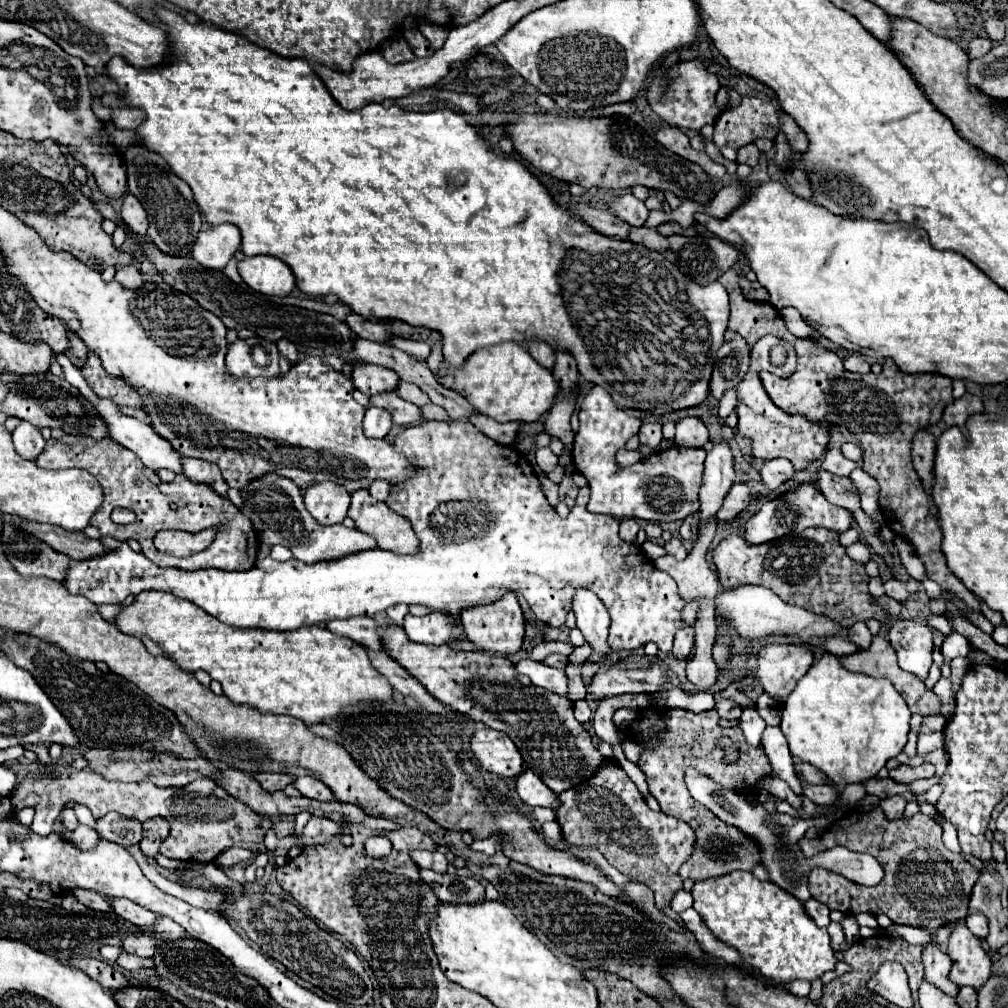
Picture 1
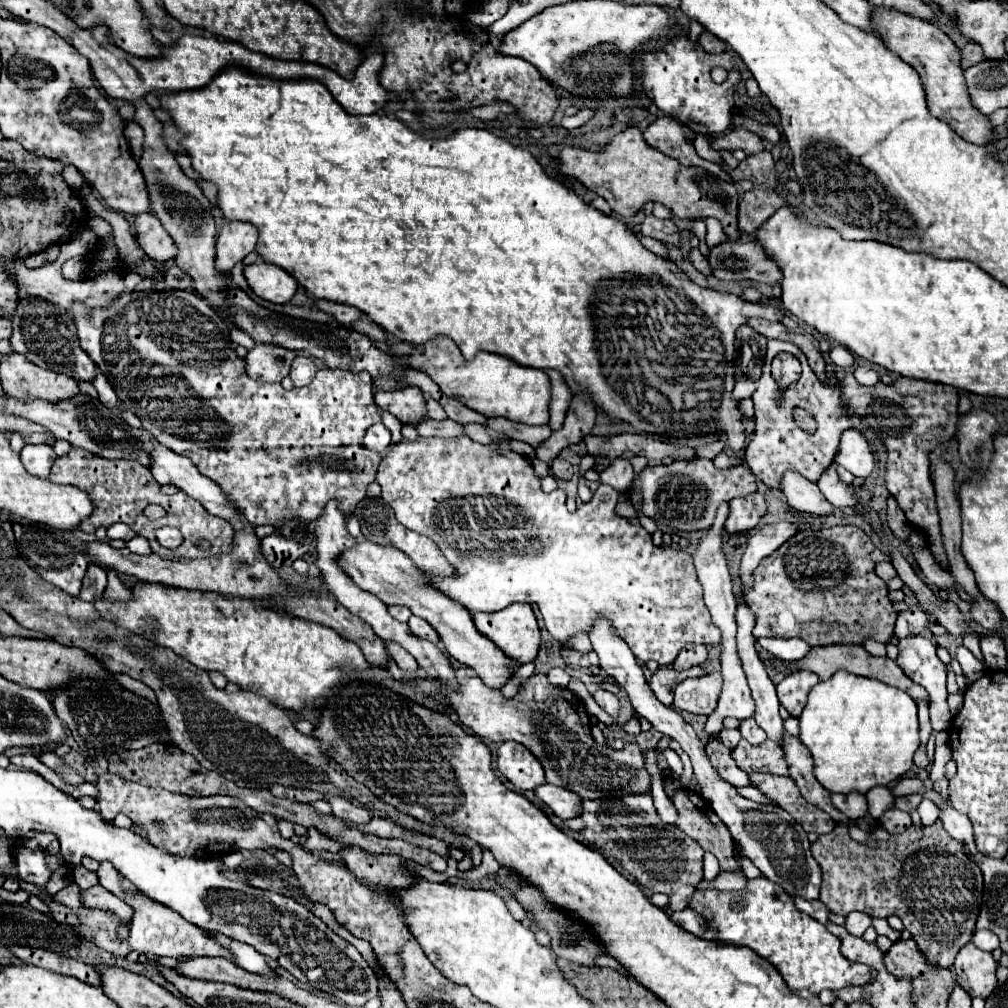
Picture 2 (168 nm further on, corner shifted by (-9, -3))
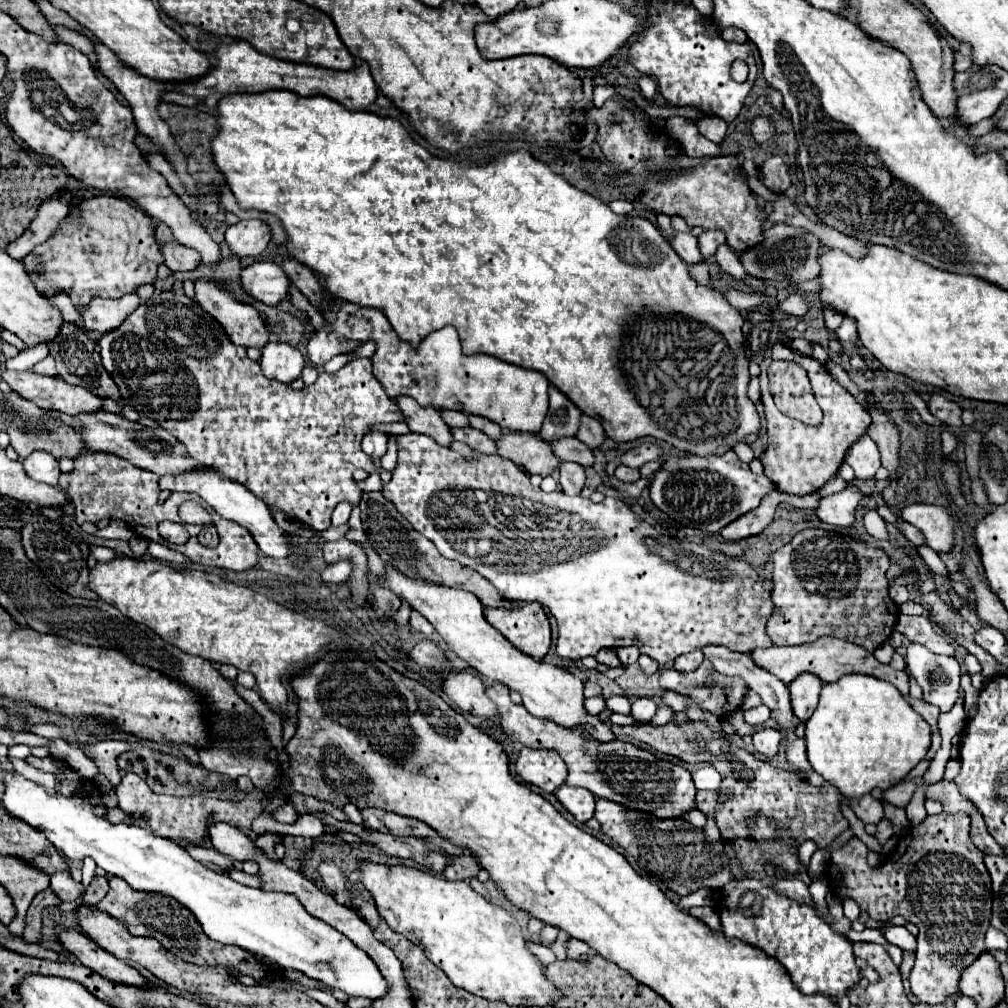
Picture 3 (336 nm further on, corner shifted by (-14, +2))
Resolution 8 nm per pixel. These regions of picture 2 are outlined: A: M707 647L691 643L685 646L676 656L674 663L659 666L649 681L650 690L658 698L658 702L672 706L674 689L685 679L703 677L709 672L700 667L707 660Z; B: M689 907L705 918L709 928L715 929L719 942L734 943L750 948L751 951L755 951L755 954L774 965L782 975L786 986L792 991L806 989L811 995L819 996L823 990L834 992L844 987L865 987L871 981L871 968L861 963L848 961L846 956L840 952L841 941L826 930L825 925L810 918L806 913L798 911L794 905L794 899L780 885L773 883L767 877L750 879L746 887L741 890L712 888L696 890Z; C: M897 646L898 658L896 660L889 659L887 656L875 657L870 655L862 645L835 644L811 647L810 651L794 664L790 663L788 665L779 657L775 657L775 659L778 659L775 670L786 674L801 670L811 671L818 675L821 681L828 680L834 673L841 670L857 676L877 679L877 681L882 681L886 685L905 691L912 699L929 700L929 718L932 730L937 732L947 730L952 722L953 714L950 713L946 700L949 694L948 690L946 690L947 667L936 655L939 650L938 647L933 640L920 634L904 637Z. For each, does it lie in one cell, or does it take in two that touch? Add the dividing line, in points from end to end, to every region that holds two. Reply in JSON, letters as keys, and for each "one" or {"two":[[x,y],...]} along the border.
{"A":{"two":[[670,665],[676,670],[689,668],[695,664],[699,665]]},"B":"one","C":{"two":[[896,660],[895,663],[899,668],[926,692],[929,699]]}}

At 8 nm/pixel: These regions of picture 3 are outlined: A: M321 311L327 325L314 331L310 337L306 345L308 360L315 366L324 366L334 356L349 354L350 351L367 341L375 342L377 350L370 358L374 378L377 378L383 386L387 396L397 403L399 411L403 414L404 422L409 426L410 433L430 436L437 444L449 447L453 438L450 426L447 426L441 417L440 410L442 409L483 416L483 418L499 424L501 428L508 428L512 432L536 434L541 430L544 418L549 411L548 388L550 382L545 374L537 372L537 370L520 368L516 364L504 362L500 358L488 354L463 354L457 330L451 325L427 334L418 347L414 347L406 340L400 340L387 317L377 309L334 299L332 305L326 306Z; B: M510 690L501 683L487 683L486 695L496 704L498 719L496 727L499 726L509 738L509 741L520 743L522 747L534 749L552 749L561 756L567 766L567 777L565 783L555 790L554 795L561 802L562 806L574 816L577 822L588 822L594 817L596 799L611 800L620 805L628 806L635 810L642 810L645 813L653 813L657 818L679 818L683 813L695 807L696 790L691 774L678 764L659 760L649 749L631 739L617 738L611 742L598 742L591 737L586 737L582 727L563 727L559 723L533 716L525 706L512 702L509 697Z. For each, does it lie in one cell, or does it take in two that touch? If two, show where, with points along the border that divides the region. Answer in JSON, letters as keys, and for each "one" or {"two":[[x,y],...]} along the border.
{"A":{"two":[[394,399],[405,394],[411,396],[421,405],[432,405],[439,411]]},"B":{"two":[[565,783],[586,788],[597,797]]}}

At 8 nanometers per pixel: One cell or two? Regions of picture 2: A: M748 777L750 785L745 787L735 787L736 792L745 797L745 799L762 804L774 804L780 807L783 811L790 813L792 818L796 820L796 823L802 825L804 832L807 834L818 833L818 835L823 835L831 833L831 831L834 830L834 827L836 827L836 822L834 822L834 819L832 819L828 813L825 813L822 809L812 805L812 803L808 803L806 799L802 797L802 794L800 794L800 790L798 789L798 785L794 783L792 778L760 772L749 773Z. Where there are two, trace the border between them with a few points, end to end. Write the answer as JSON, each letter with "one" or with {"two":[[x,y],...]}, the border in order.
{"A":{"two":[[750,784],[755,786],[771,803]]}}

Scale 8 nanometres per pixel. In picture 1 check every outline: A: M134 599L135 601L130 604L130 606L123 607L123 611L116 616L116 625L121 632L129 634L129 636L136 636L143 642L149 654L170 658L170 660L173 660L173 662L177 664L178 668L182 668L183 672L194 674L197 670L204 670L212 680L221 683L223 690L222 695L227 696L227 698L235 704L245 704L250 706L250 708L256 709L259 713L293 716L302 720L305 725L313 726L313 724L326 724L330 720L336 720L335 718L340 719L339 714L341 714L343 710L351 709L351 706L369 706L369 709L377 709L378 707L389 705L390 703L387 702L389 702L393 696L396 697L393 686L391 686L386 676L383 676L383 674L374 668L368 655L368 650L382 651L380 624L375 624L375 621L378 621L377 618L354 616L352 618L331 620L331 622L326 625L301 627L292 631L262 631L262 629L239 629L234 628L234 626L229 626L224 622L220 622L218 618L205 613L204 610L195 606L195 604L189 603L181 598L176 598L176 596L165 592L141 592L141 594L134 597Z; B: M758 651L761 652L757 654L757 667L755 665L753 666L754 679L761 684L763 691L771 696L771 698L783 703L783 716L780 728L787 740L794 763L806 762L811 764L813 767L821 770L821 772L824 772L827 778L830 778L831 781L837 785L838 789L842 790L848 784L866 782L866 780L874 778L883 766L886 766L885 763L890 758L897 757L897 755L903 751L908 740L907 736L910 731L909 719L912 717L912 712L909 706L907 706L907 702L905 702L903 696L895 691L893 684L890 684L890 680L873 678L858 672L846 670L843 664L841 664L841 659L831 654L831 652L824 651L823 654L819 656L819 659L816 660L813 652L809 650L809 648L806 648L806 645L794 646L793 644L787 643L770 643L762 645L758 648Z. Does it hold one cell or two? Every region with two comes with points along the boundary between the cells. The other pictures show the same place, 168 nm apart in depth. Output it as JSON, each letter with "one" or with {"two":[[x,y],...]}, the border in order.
{"A":{"two":[[326,625],[333,634],[362,643],[368,649]]},"B":{"two":[[814,658],[813,663],[796,682],[783,703]]}}

